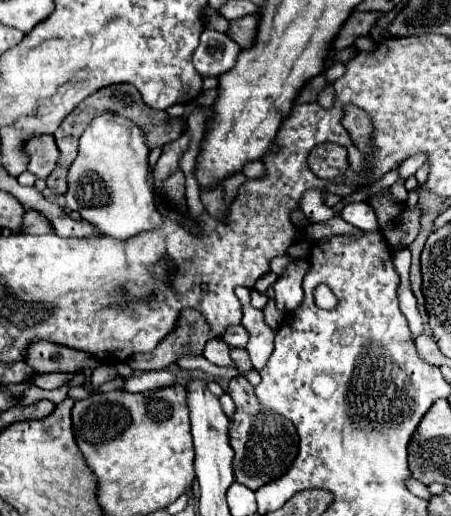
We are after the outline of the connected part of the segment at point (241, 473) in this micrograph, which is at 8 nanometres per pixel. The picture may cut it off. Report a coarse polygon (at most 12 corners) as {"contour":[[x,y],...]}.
{"contour":[[242,376],[228,384],[234,478],[258,490],[298,456],[290,420],[258,404]]}

